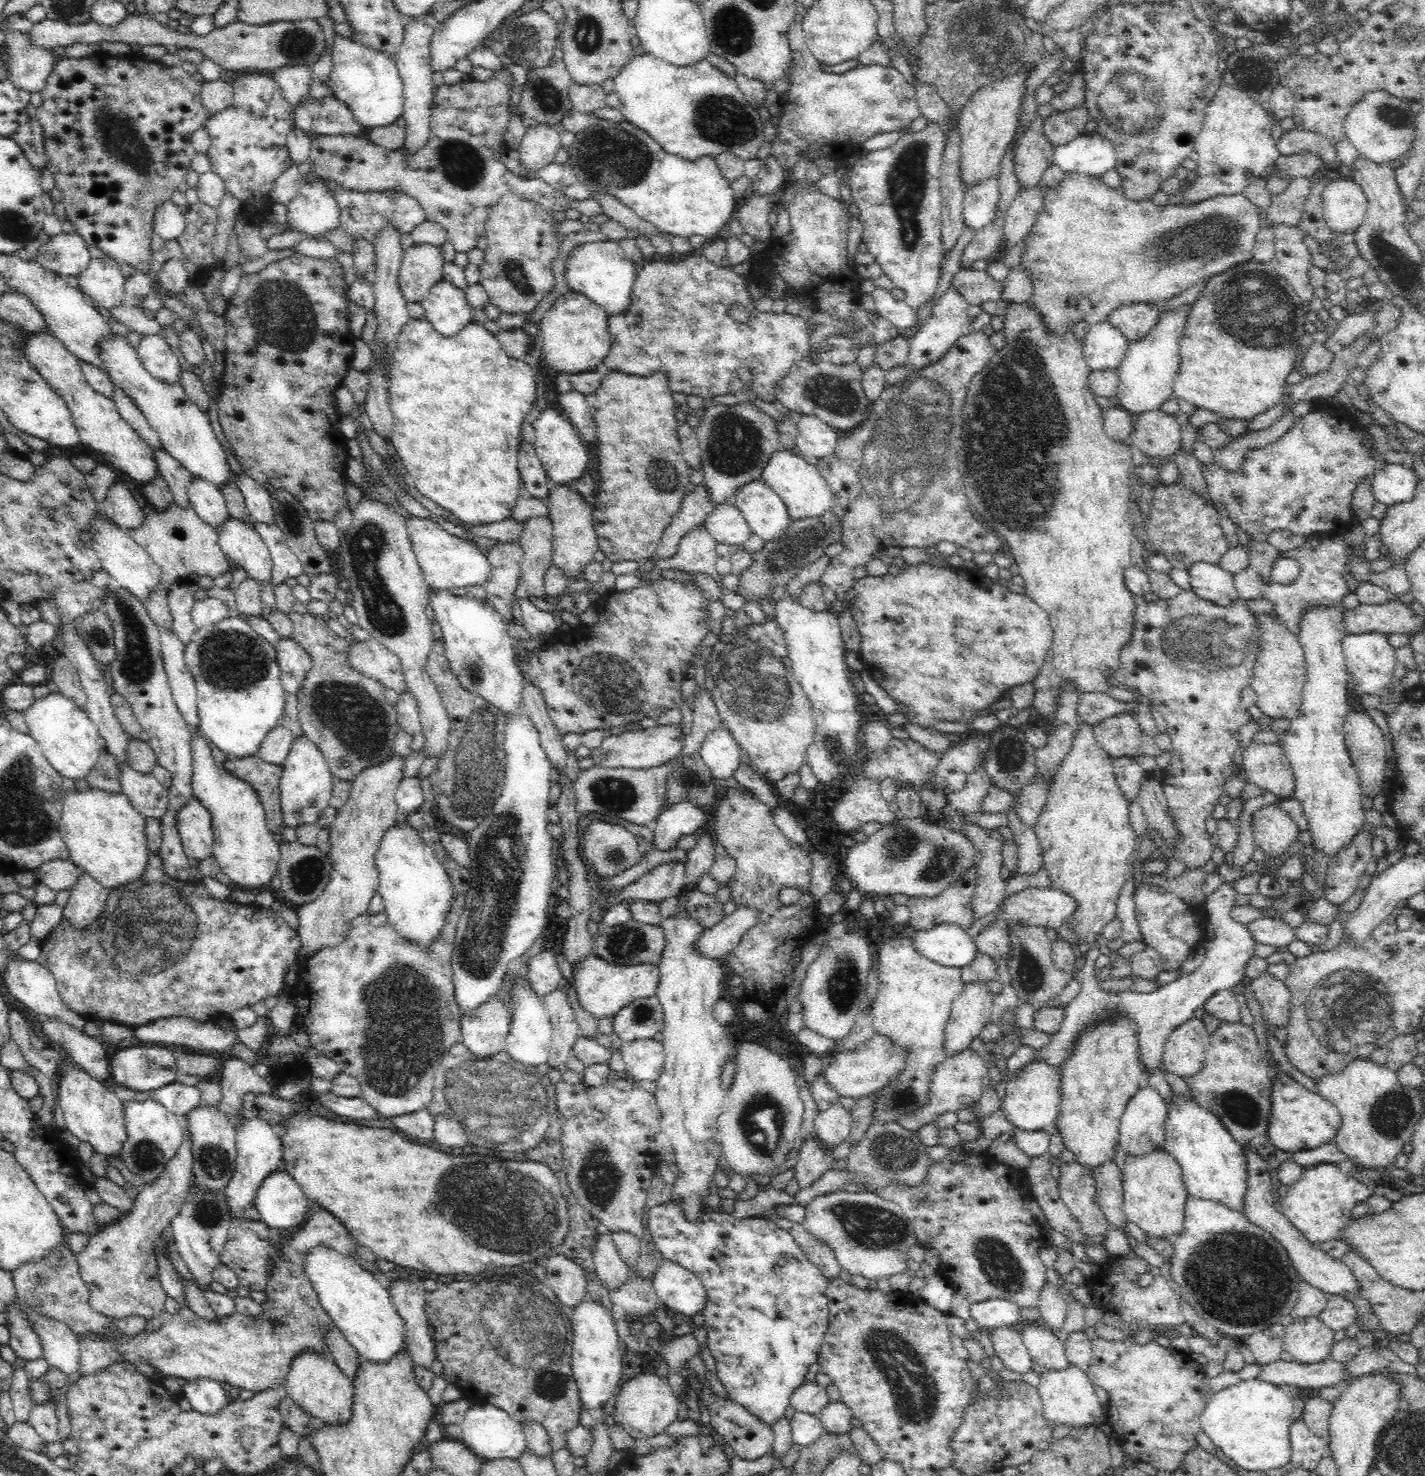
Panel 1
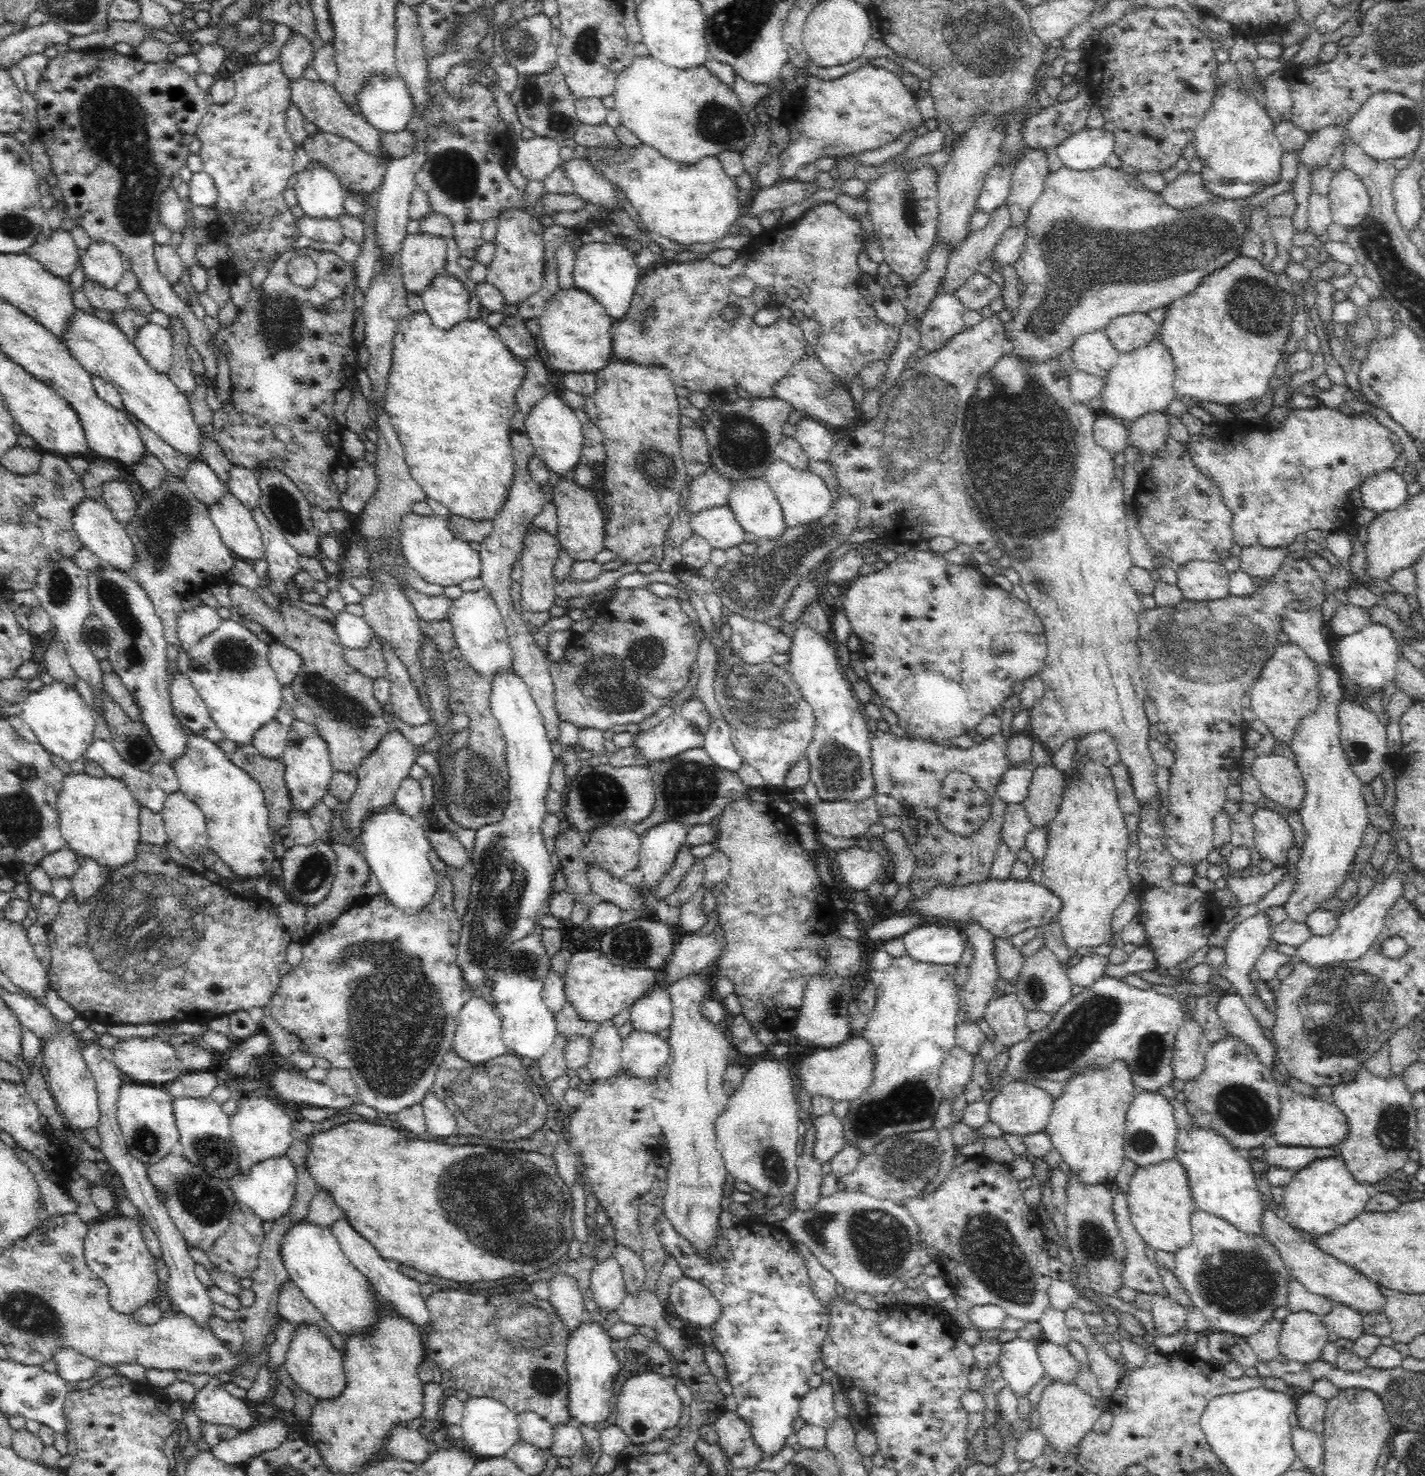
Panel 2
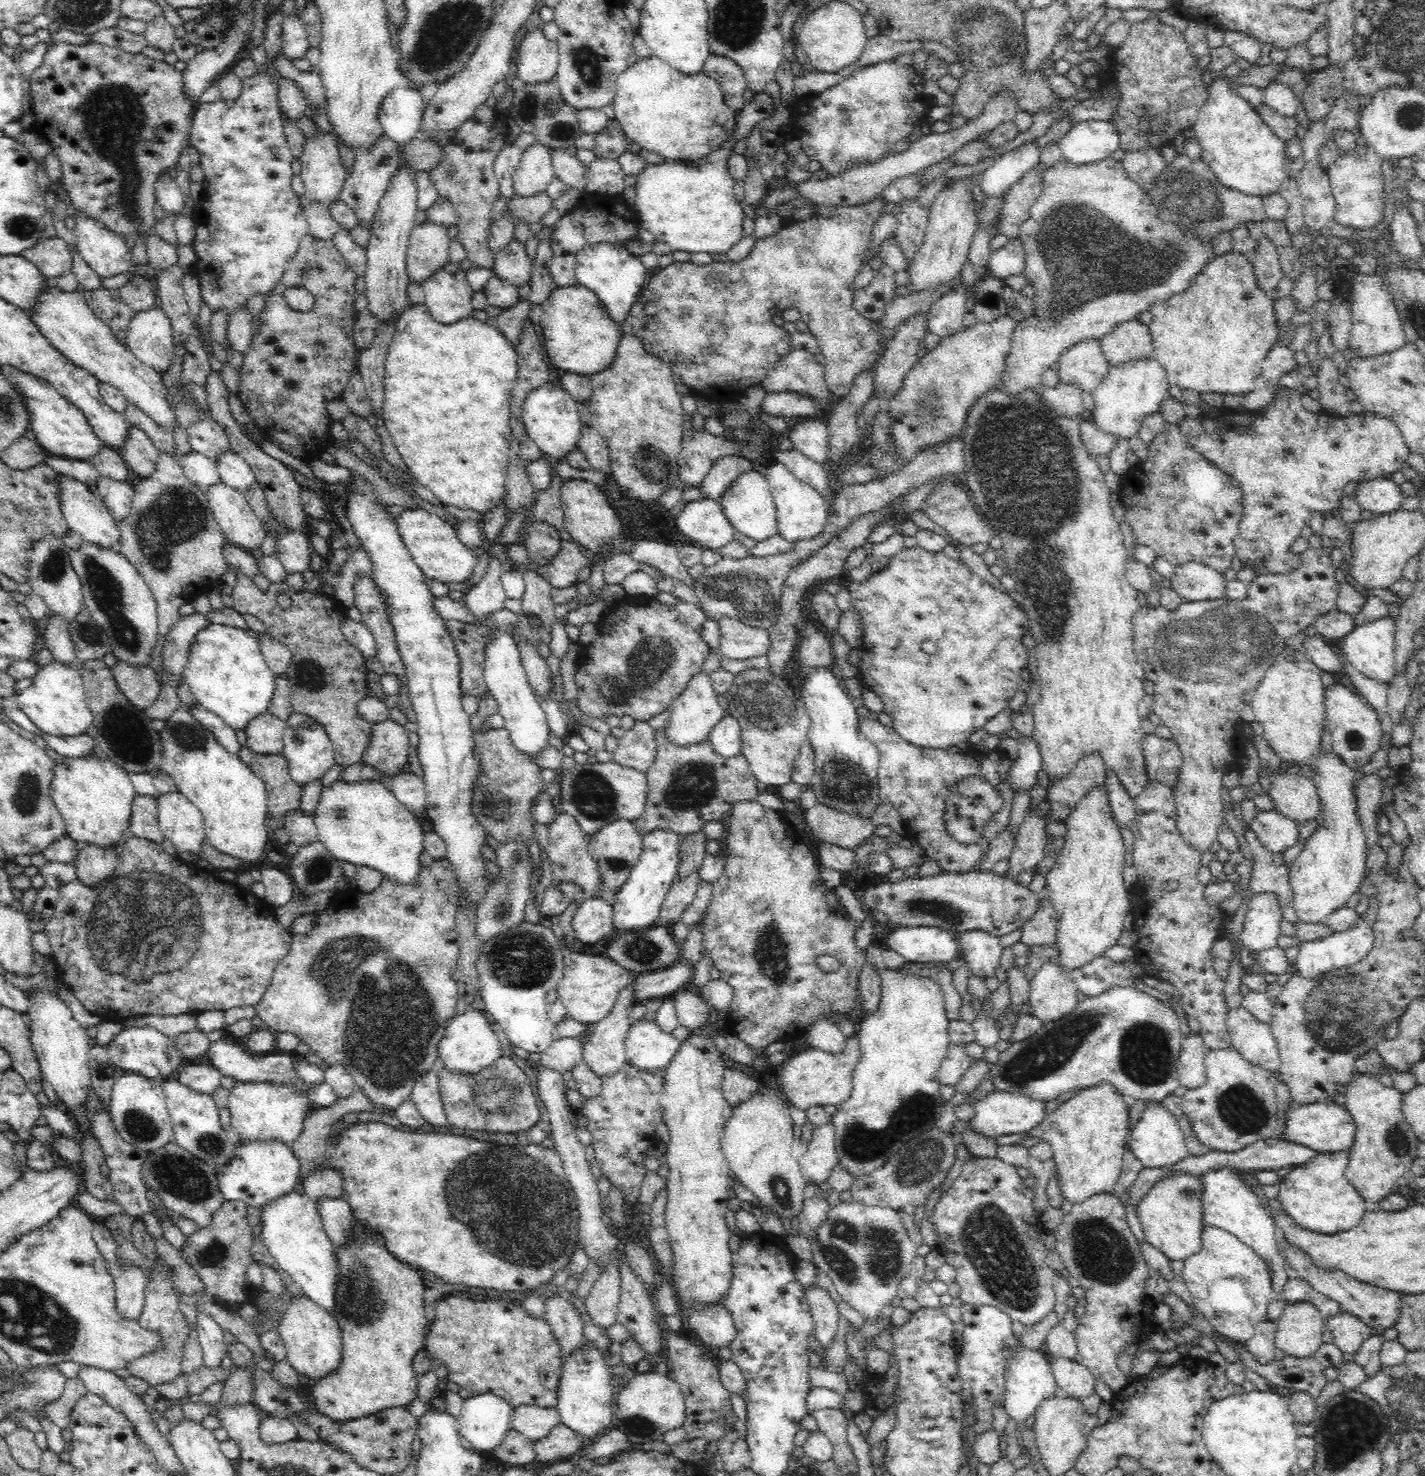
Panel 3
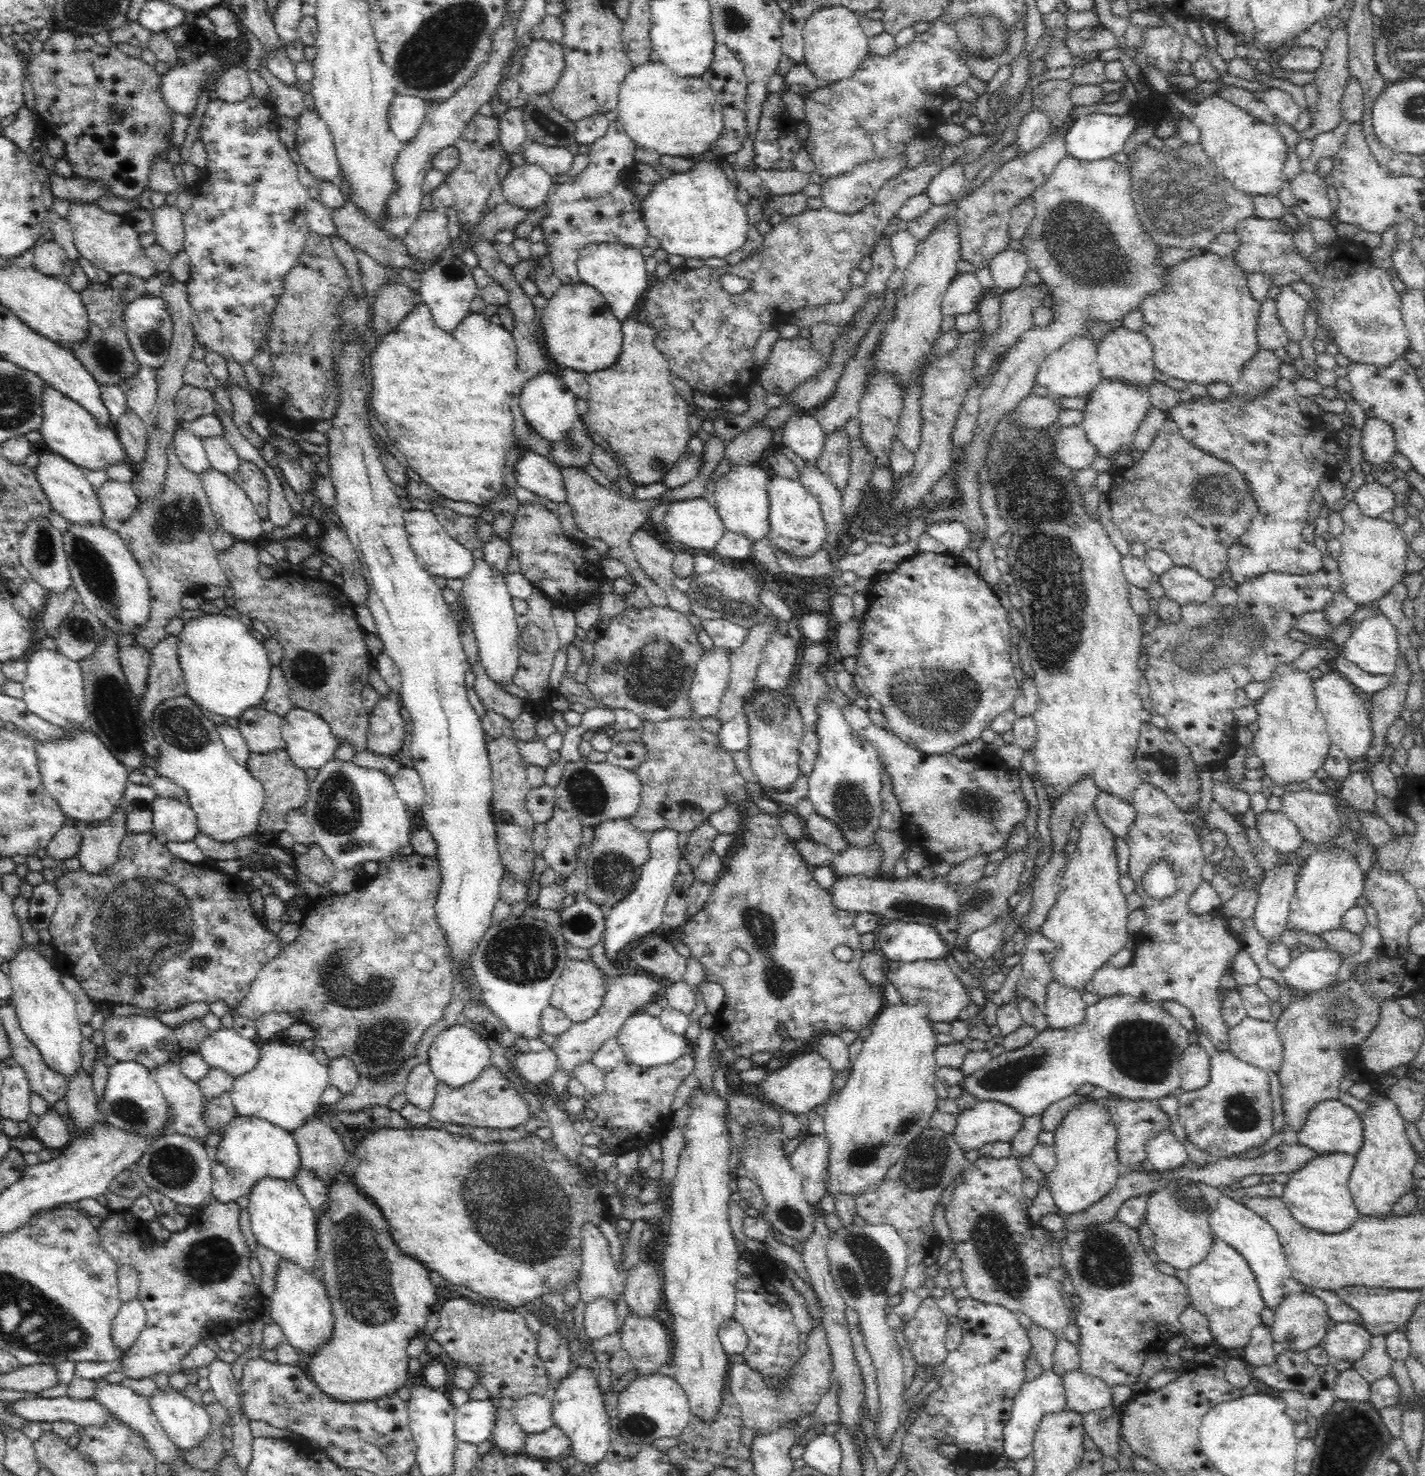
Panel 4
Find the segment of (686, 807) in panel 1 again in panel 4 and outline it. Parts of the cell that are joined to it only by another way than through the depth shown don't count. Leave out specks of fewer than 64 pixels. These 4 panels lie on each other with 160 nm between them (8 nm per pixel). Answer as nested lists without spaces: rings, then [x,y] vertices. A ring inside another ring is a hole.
[[[670,828],[654,831],[650,840],[648,840],[649,857],[648,860],[640,868],[640,876],[637,877],[636,884],[632,886],[632,890],[628,892],[628,896],[624,896],[618,904],[614,904],[609,908],[608,916],[605,916],[605,933],[604,936],[604,949],[605,955],[611,963],[615,963],[618,954],[622,950],[626,950],[630,942],[639,939],[644,935],[652,935],[663,931],[663,914],[666,907],[668,898],[672,893],[675,879],[683,867],[681,851],[678,848],[678,831]]]

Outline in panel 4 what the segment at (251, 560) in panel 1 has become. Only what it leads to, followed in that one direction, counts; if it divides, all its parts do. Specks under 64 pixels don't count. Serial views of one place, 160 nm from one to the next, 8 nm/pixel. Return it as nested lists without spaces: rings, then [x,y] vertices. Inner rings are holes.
[[[214,468],[200,478],[215,519],[234,541],[250,543],[264,536],[261,517],[246,493],[231,478]]]

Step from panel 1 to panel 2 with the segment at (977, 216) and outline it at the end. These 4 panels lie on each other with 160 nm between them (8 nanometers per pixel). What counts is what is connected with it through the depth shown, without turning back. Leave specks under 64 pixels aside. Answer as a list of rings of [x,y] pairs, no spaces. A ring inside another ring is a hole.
[[[996,164],[985,178],[979,198],[974,204],[975,211],[980,210],[988,214],[1002,206],[1009,196],[1011,176],[1012,170],[1004,170]]]

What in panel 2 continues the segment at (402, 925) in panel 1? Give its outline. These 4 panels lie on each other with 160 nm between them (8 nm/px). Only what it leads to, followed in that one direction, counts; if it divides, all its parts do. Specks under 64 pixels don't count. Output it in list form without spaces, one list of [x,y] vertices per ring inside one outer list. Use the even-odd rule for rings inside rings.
[[[392,803],[380,814],[368,818],[360,838],[362,842],[358,842],[356,847],[366,855],[370,870],[378,879],[380,893],[404,917],[419,918],[432,905],[438,891],[437,874],[428,861],[431,844],[425,830]]]

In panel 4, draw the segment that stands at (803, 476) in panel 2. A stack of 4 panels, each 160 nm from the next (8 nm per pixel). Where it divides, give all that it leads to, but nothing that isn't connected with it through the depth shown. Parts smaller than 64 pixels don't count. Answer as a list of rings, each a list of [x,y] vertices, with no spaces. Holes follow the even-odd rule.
[[[770,475],[767,487],[770,499],[770,533],[768,538],[776,551],[786,553],[796,559],[810,558],[826,547],[827,528],[818,499],[804,489],[798,480],[788,480],[782,476]]]

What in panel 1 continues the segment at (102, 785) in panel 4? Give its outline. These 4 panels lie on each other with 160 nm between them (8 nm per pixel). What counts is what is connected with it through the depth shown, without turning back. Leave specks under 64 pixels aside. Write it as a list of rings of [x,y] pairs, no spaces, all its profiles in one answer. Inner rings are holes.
[[[94,788],[86,791],[67,792],[62,798],[62,816],[59,833],[69,852],[72,861],[85,875],[92,876],[105,891],[112,893],[118,888],[124,888],[132,882],[137,882],[144,876],[148,862],[149,848],[145,833],[147,818],[142,816],[124,794],[106,794]]]

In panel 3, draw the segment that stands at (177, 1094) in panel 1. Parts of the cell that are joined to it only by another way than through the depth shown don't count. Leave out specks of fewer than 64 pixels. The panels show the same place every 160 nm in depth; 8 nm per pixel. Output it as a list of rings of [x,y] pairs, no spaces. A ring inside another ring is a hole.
[[[190,1063],[175,1073],[175,1079],[182,1085],[196,1092],[211,1095],[212,1091],[221,1086],[223,1074],[214,1065]]]

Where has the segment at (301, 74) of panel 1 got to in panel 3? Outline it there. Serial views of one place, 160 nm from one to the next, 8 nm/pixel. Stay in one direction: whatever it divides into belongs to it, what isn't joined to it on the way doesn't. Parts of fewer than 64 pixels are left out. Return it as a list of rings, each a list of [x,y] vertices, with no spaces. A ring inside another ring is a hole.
[[[293,13],[285,17],[281,31],[281,47],[284,57],[290,63],[294,63],[294,60],[304,59],[308,48],[310,48],[310,43],[308,42],[308,33],[300,17]]]

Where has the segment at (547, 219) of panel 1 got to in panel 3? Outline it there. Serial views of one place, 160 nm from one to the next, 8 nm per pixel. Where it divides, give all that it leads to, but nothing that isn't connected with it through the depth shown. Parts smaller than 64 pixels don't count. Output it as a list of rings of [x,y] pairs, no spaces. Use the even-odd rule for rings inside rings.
[[[513,238],[493,256],[493,276],[509,282],[514,288],[528,284],[532,276],[532,258],[526,250],[526,243]]]

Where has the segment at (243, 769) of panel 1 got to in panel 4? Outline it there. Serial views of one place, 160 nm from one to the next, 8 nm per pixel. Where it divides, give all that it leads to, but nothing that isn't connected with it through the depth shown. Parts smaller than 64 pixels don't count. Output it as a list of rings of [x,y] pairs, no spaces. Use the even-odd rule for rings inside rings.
[[[276,749],[264,754],[250,753],[246,767],[264,787],[265,804],[260,812],[259,830],[276,833],[284,831],[287,812],[292,809],[301,810],[308,798],[309,784],[305,777],[305,771],[294,766],[285,749]]]

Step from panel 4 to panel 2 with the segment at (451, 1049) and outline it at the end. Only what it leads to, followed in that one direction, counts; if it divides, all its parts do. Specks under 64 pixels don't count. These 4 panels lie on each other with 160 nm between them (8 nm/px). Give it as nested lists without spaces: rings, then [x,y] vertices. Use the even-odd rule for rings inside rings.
[[[479,996],[466,997],[466,1002],[456,1018],[456,1036],[452,1049],[470,1063],[484,1063],[507,1053],[503,1043],[502,1018],[498,1007],[490,1006],[486,1000]]]

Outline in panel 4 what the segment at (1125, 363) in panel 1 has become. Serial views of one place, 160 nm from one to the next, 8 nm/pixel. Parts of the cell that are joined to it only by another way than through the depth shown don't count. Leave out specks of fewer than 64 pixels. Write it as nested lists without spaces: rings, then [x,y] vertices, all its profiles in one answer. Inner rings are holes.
[[[1103,378],[1093,388],[1084,411],[1084,421],[1081,426],[1085,429],[1089,442],[1098,448],[1098,456],[1115,457],[1122,449],[1131,447],[1133,437],[1136,435],[1138,428],[1142,425],[1144,418],[1148,415],[1151,404],[1151,388],[1152,383],[1132,383],[1122,379],[1107,379]]]

